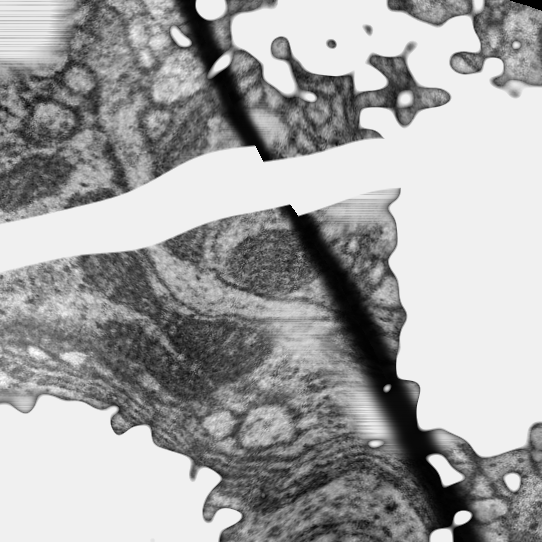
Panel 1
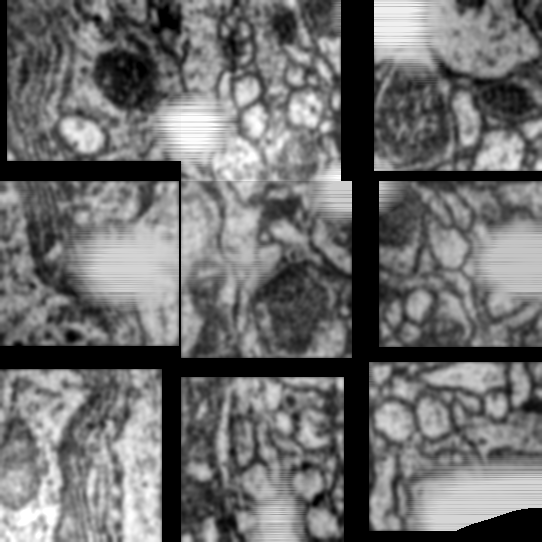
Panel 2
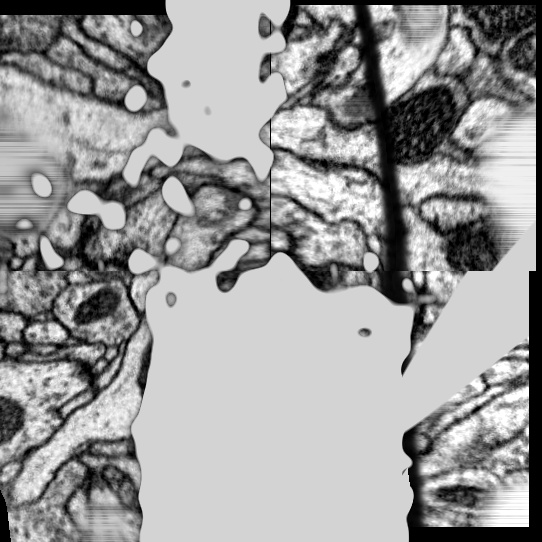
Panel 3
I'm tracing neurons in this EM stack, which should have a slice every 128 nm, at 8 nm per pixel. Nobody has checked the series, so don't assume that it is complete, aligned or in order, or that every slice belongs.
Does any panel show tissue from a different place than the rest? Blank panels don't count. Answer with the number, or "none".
3

